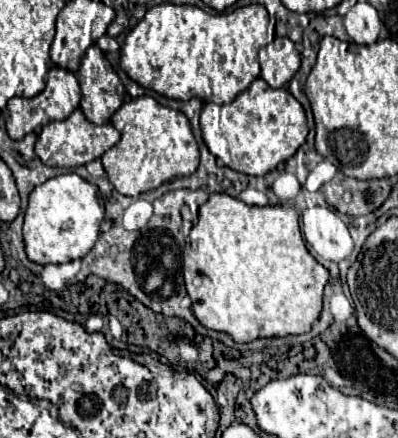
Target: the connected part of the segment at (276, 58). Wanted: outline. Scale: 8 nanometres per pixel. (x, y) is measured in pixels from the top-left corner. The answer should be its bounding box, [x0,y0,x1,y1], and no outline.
[259,37,301,87]

